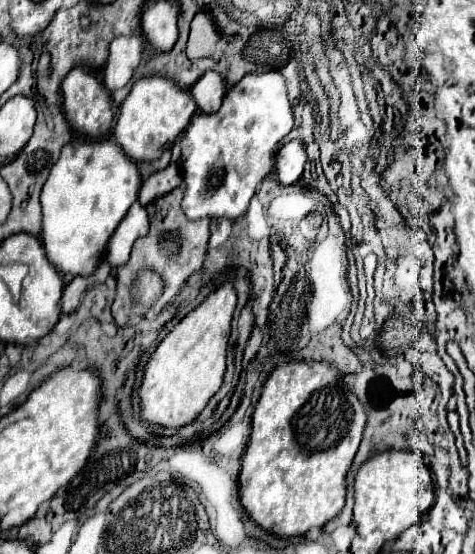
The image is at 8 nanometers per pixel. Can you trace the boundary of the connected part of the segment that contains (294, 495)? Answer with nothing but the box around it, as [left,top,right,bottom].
[240,360,366,536]

